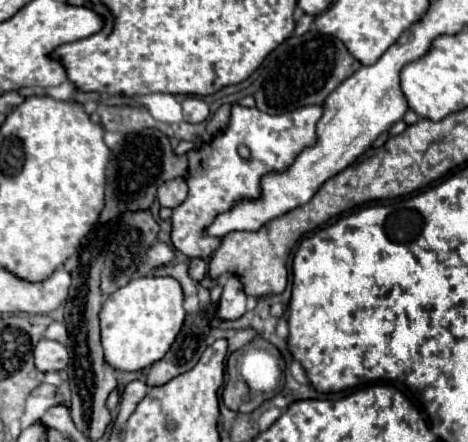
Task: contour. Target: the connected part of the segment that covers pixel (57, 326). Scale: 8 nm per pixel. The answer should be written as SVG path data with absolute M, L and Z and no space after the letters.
M52 322L52 324L46 328L44 336L50 338L50 340L66 342L66 328L64 328L64 324L60 324L60 322Z

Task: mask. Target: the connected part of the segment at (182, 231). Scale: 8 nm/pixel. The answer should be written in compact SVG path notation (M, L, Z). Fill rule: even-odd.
M232 104L230 108L230 120L226 130L220 136L210 138L208 142L204 142L204 146L200 144L200 148L192 148L188 150L188 198L184 204L180 204L178 208L174 208L172 212L172 244L176 250L180 250L184 256L188 258L204 258L210 256L210 252L214 252L218 248L218 240L204 236L204 228L220 214L226 212L228 208L232 208L236 202L244 200L244 198L256 198L260 196L260 178L268 172L278 172L284 170L298 152L302 152L302 148L310 146L316 140L316 122L322 116L322 106L304 106L298 108L294 112L287 112L279 115L271 115L260 112L258 108L244 108L240 104ZM238 146L246 146L248 152L244 152L244 156L238 156Z

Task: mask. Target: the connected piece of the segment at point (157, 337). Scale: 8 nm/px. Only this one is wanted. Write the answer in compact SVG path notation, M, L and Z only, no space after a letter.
M140 276L112 292L100 310L104 360L116 370L136 372L164 358L184 324L182 300L182 288L170 276Z

